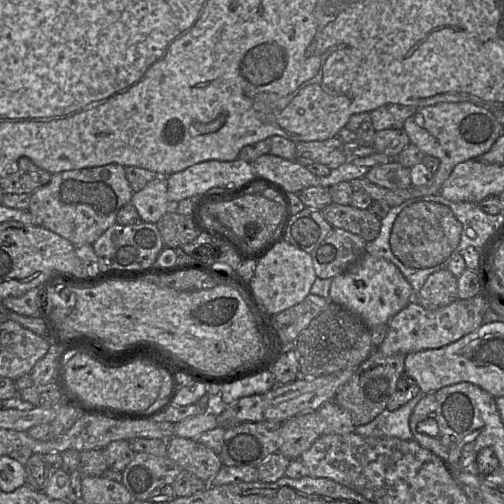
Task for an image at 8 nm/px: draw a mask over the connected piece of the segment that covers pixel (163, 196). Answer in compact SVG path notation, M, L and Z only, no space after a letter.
M157 176L142 190L134 192L131 204L135 206L143 222L156 224L166 213L176 212L178 202L168 198L167 177Z

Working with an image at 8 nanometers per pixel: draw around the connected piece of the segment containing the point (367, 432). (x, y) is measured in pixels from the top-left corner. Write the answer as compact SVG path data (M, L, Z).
M420 391L413 399L397 410L390 411L385 408L371 422L356 426L355 433L361 436L396 437L402 440L413 439L409 425L410 416L424 395Z

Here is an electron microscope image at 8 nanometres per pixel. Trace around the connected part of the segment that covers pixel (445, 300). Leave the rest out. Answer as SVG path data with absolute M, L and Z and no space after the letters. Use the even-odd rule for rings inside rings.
M440 269L430 274L421 289L415 293L416 301L428 310L435 310L458 299L457 277L448 269Z

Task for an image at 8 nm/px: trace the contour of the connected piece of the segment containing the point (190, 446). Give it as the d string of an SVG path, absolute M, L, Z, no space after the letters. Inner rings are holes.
M173 436L167 440L167 456L208 485L222 467L219 454L197 439Z

